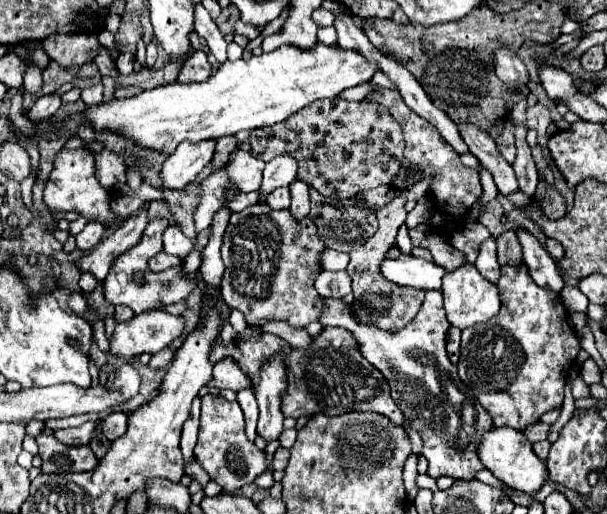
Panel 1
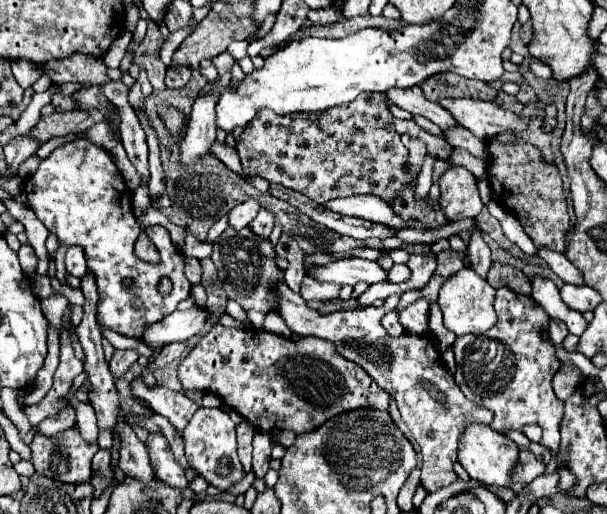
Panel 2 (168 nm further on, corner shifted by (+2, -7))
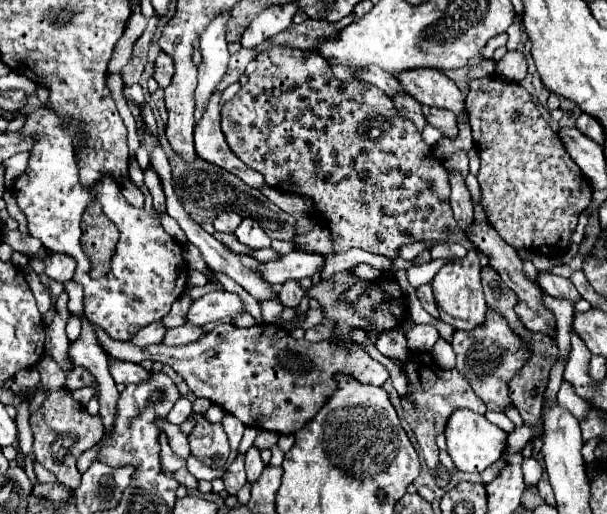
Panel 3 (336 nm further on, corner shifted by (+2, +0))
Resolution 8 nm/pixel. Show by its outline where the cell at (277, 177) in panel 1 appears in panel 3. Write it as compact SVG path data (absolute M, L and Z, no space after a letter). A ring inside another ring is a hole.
M224 212L214 220L214 228L218 232L234 232L238 228L238 224L242 222L242 216L238 212Z

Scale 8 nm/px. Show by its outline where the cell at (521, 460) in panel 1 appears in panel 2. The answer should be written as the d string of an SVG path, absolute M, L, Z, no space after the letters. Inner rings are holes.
M468 425L460 437L458 443L458 463L466 469L466 473L484 483L484 485L498 485L498 487L508 487L512 485L510 481L510 471L518 461L518 445L510 441L504 433L498 433L486 425Z

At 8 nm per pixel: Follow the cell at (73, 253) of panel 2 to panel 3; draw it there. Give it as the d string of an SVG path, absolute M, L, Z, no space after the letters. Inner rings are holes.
M48 254L44 264L46 264L46 274L58 282L70 280L76 270L76 262L68 254Z

